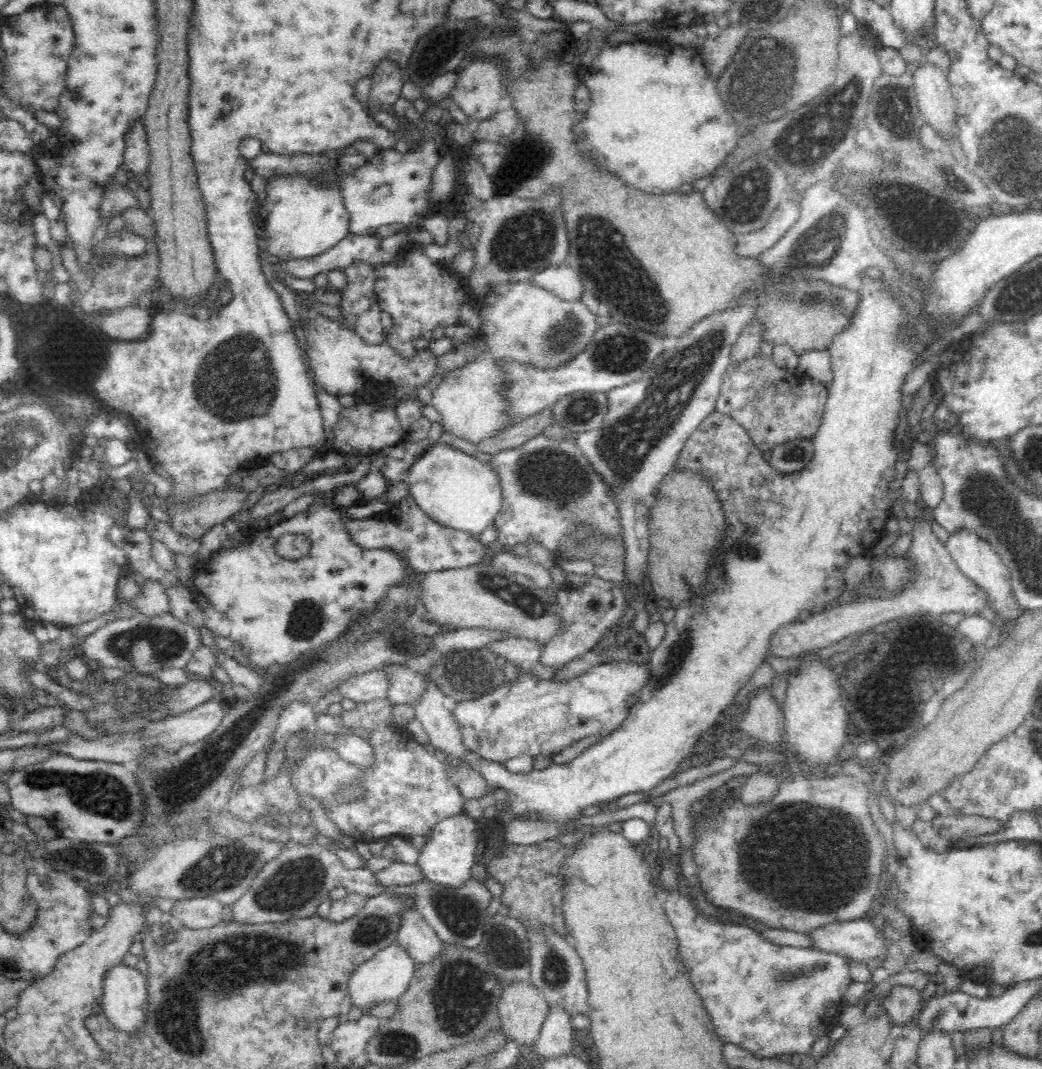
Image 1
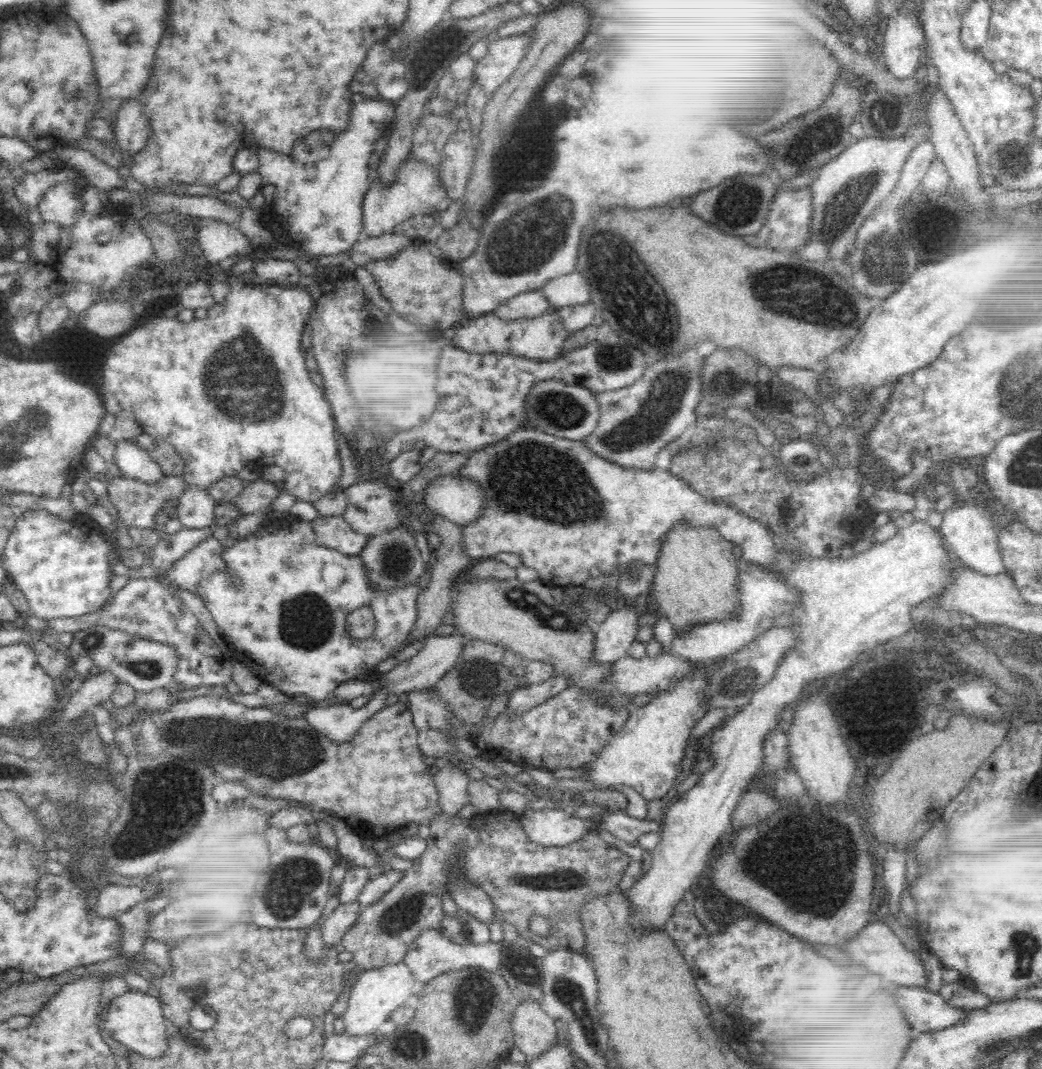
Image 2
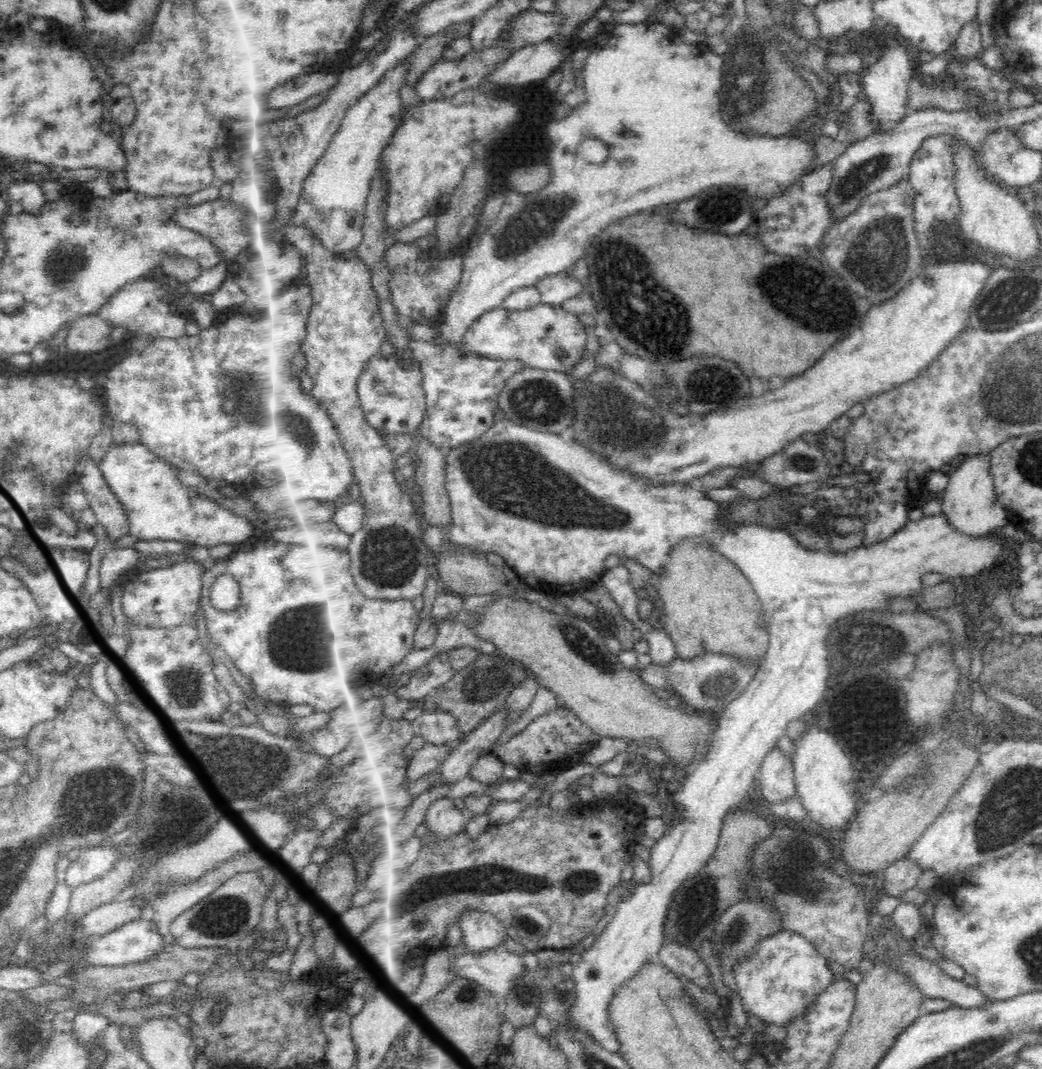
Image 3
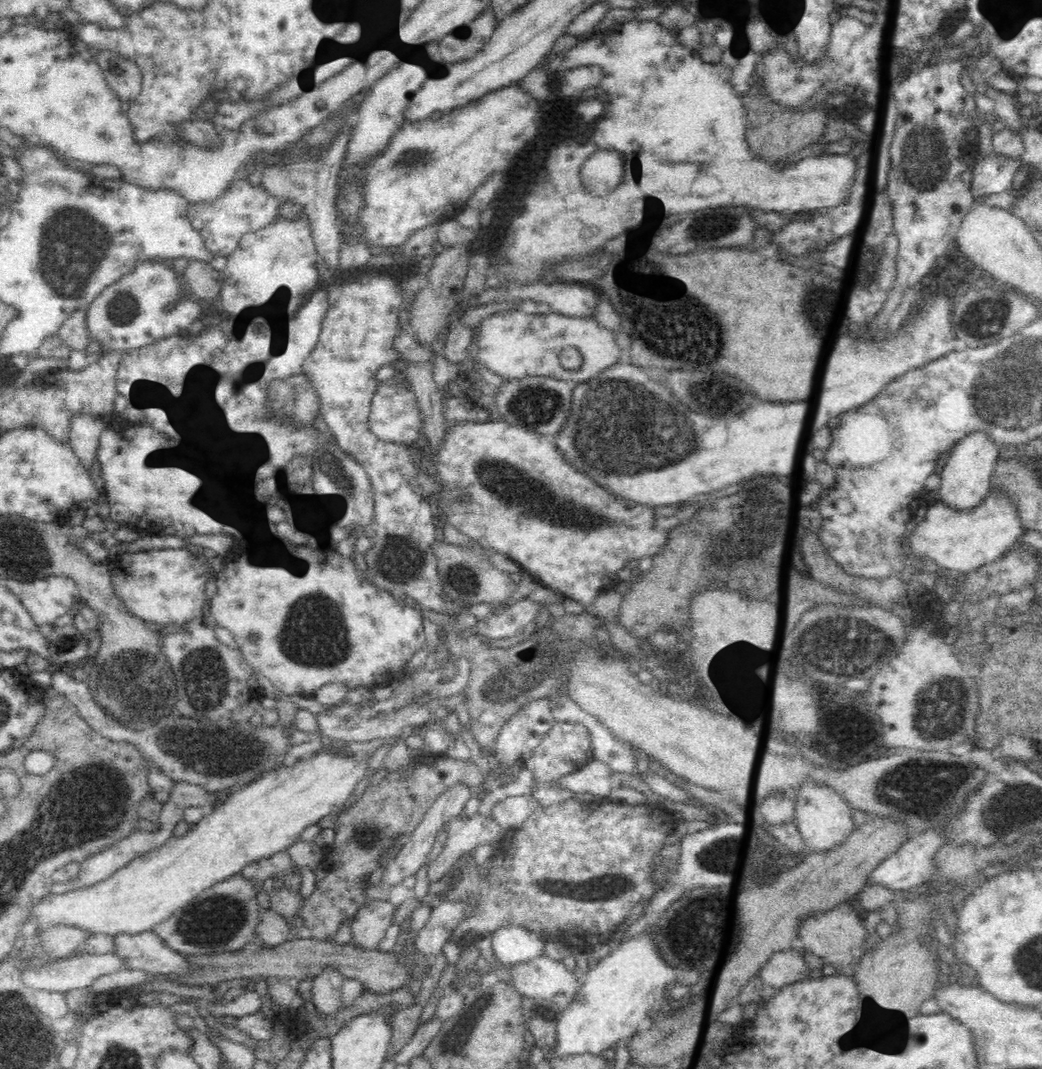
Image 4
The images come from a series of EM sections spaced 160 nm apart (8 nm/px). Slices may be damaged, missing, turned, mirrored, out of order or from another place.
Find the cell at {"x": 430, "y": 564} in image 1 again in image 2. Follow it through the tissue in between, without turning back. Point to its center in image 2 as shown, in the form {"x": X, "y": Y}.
{"x": 334, "y": 531}

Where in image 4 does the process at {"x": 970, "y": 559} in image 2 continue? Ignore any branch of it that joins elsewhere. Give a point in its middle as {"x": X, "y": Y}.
{"x": 967, "y": 477}

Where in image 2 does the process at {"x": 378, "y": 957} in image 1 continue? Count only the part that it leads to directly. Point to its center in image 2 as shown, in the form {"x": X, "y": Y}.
{"x": 377, "y": 994}

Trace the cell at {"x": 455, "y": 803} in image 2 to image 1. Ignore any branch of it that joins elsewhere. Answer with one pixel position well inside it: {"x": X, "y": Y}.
{"x": 443, "y": 731}

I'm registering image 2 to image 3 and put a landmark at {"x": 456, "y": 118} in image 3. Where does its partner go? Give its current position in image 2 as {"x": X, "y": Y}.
{"x": 460, "y": 123}

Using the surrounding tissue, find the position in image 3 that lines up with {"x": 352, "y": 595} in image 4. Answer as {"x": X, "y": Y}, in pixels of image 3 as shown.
{"x": 340, "y": 592}

